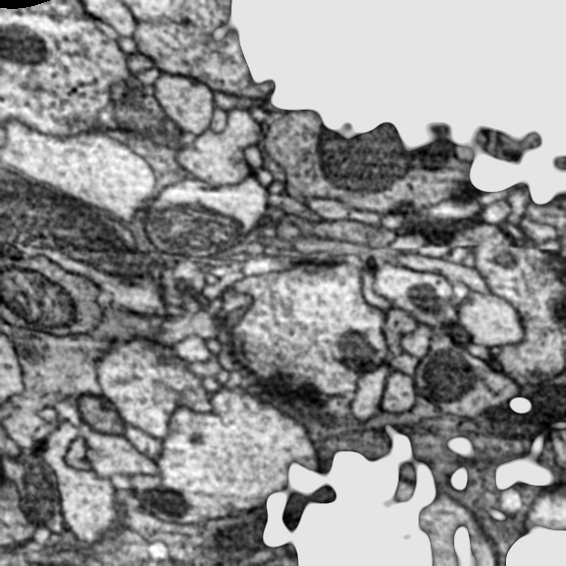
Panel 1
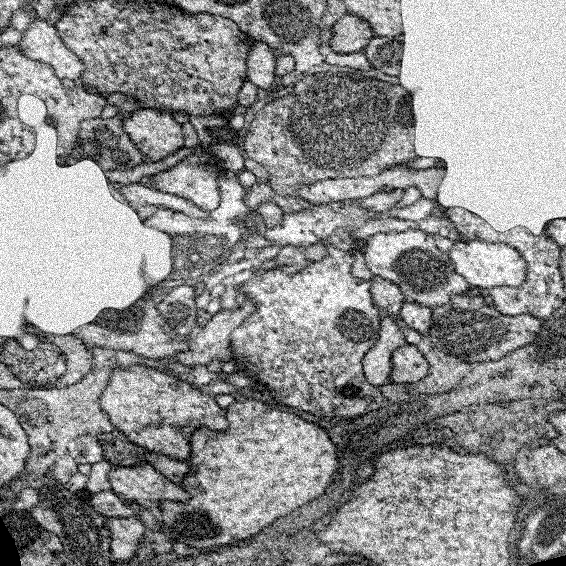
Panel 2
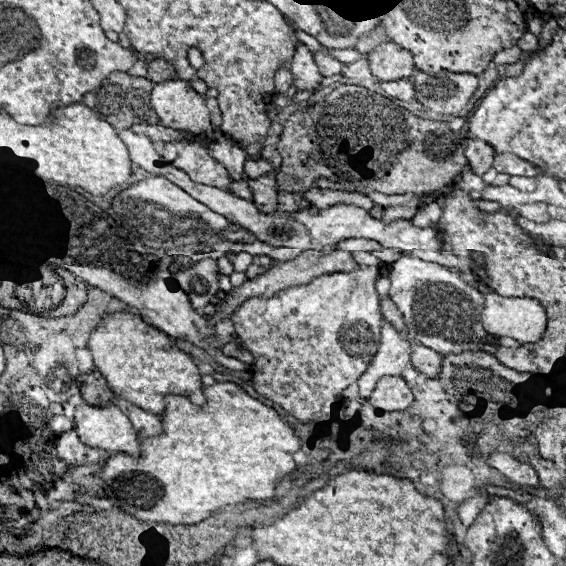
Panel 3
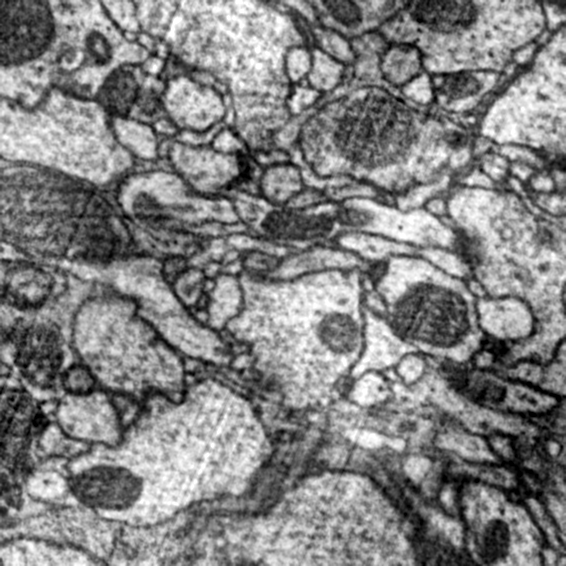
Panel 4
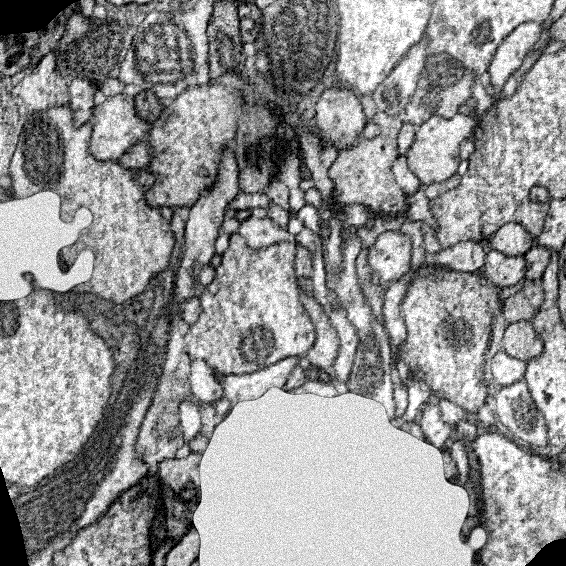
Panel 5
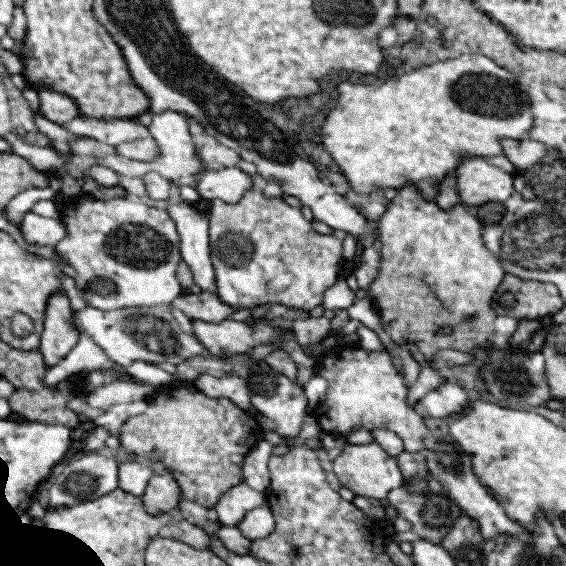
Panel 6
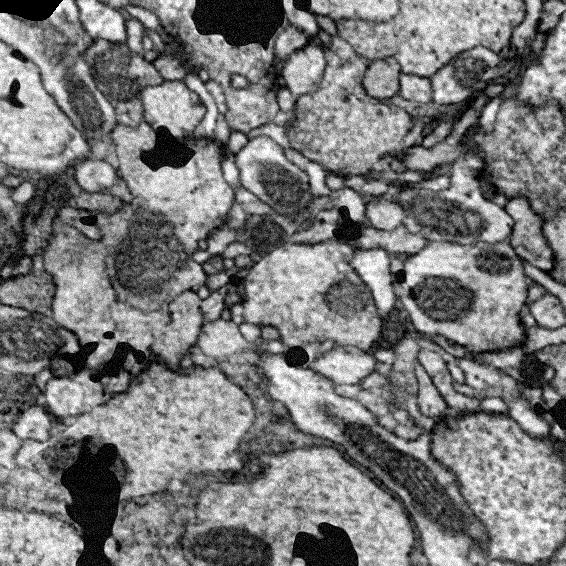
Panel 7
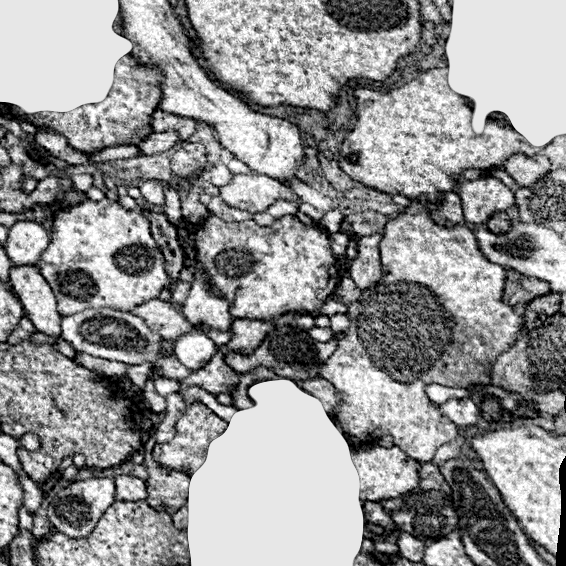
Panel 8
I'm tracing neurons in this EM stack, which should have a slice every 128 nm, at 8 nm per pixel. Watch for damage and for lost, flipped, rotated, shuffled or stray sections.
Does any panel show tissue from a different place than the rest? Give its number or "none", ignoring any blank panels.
none

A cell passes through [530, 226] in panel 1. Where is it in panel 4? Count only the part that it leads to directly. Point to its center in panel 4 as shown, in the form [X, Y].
[558, 204]

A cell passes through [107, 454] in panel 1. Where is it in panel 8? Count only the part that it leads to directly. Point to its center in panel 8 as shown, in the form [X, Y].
[481, 197]

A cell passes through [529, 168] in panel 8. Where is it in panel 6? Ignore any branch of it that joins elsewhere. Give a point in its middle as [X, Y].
[523, 153]

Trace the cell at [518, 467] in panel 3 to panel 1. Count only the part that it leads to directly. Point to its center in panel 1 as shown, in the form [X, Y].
[551, 521]

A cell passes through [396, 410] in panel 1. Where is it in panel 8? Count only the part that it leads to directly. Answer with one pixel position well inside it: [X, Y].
[255, 192]

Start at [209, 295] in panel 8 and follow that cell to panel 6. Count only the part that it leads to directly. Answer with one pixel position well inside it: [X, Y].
[192, 227]

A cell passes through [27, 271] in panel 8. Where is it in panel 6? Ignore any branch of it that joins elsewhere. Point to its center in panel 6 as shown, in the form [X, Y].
[59, 336]

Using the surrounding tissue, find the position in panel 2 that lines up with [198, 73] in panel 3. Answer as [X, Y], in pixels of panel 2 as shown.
[161, 98]

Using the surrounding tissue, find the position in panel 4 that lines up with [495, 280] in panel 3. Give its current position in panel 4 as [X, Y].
[480, 280]

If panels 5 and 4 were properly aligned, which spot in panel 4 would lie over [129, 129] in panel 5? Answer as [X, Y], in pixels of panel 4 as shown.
[96, 395]

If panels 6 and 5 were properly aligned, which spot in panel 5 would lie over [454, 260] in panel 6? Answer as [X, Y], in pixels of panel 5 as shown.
[211, 126]

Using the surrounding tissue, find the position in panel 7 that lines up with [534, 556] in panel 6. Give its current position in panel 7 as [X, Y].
[7, 33]

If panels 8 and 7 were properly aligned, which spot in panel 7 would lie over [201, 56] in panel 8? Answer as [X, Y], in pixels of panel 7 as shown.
[384, 497]

